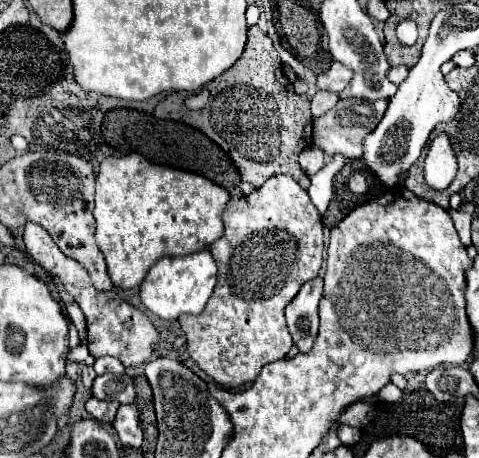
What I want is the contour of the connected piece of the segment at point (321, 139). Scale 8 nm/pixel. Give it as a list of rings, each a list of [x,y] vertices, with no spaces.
[[[350,98],[350,100],[340,100],[332,110],[328,110],[324,116],[314,118],[314,144],[326,154],[326,156],[336,156],[342,154],[344,158],[362,158],[362,140],[366,134],[370,134],[378,122],[382,120],[386,112],[386,100],[360,100],[360,98]]]

